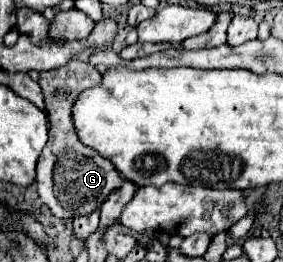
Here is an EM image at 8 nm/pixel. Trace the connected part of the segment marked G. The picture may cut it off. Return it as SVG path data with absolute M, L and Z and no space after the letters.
M76 58L66 62L62 68L42 72L38 80L50 114L50 140L44 146L42 156L38 160L36 184L42 202L50 208L50 212L56 218L86 216L94 210L100 210L102 204L106 202L106 196L110 196L110 192L122 186L122 176L114 170L110 160L102 158L96 150L84 146L78 140L76 128L70 118L70 108L74 104L74 98L82 90L98 84L98 80L102 80L100 72L88 62L80 62Z

